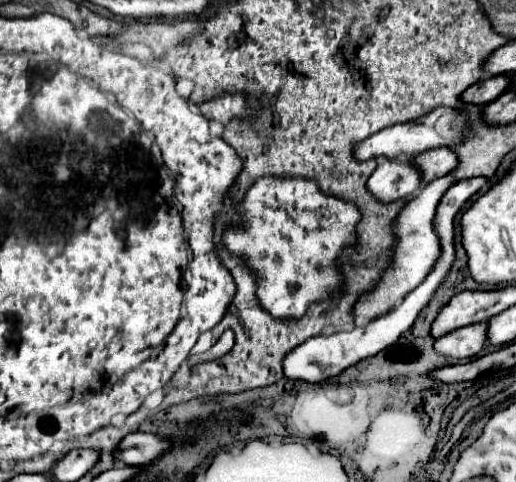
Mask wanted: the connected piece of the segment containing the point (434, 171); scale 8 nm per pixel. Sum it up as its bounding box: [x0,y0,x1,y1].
[418,148,460,184]

